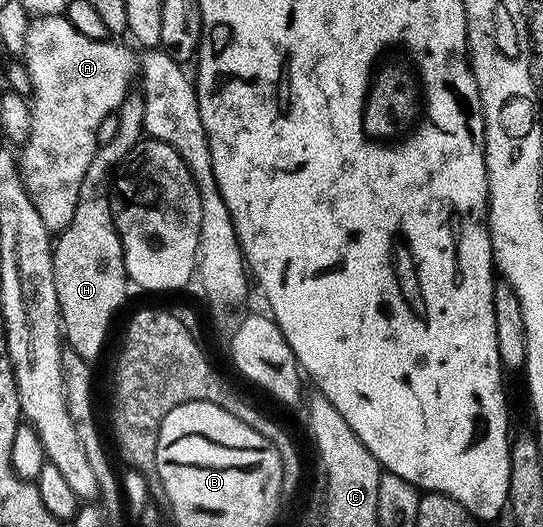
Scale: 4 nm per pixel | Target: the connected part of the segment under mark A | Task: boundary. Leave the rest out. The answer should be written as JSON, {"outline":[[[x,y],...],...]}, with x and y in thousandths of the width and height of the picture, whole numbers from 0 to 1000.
{"outline":[[[61,30],[52,42],[41,121],[52,131],[59,176],[55,182],[55,256],[35,285],[37,338],[48,362],[77,408],[90,438],[118,435],[136,416],[140,387],[155,353],[157,332],[177,292],[180,237],[221,205],[228,184],[245,167],[243,144],[250,139],[250,108],[228,85],[212,85],[212,76],[175,78],[158,74],[123,36],[123,30]]]}

